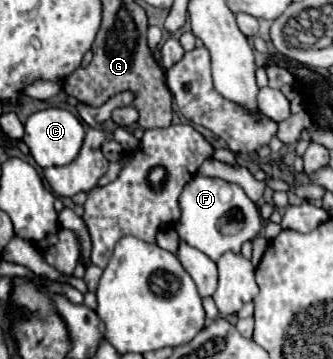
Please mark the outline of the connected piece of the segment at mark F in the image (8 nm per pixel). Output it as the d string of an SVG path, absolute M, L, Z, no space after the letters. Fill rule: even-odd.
M196 174L180 192L178 204L182 210L182 216L176 224L176 232L180 234L186 244L192 248L198 248L202 254L210 256L210 260L218 260L224 252L240 252L242 244L248 240L254 240L262 228L260 212L256 204L244 194L244 190L232 182L220 180L220 178L206 178ZM238 210L242 218L230 220L230 212Z

